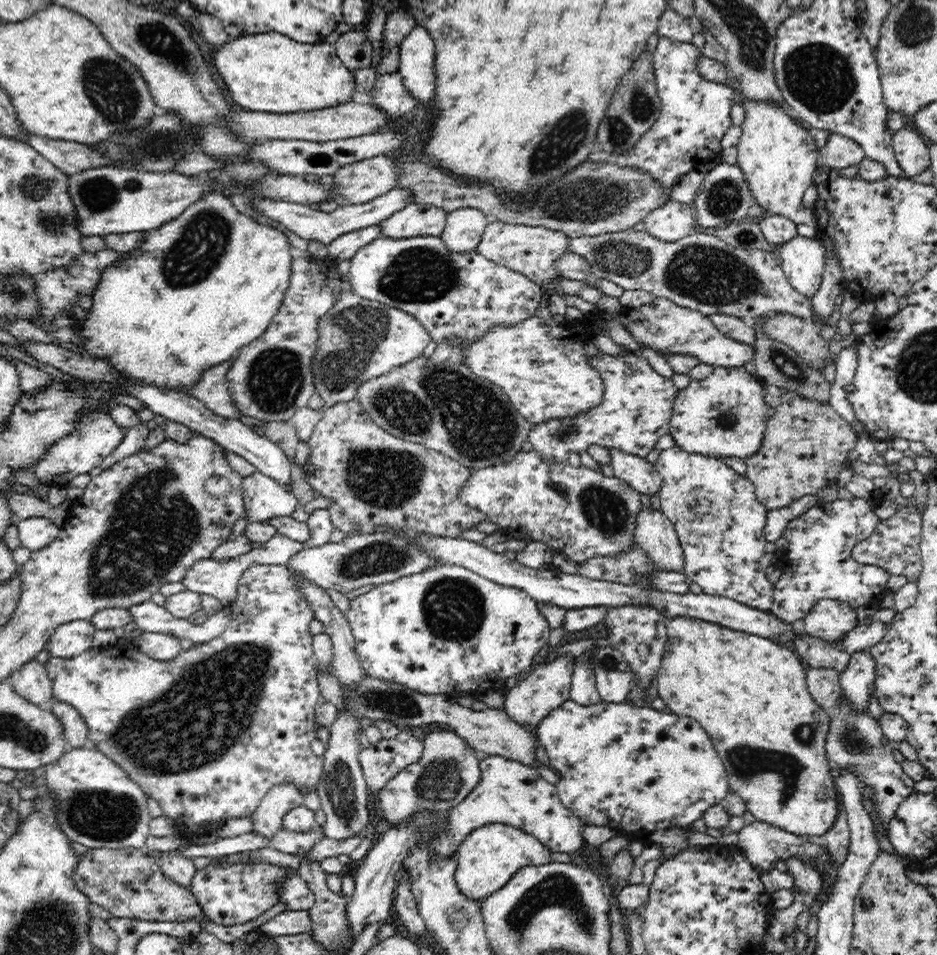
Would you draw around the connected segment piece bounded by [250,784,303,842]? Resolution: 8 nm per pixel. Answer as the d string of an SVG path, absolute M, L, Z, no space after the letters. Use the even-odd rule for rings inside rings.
M290 784L272 788L250 816L250 821L252 821L250 833L266 837L270 842L271 838L274 838L274 835L283 829L282 821L286 813L302 805L303 795L300 793L300 789Z

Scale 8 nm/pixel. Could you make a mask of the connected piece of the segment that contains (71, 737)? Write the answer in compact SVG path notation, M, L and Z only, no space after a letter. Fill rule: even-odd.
M53 700L52 703L51 712L62 721L63 733L69 749L82 747L89 733L89 728L86 721L82 719L82 715L70 704L58 700Z

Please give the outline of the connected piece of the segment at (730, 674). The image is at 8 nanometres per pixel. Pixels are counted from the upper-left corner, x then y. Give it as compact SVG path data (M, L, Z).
M676 616L676 618L667 619L666 626L668 641L660 670L656 674L659 697L670 708L672 713L688 716L696 720L710 735L713 745L726 767L730 778L731 791L744 799L747 810L754 815L757 821L769 822L798 836L822 838L826 830L830 830L830 826L834 824L834 820L838 816L837 786L830 775L832 766L826 759L826 749L824 749L824 742L826 742L826 734L831 719L825 710L812 699L812 695L808 691L804 666L796 658L796 654L793 654L791 647L761 636L738 632L713 622L706 622L689 616Z

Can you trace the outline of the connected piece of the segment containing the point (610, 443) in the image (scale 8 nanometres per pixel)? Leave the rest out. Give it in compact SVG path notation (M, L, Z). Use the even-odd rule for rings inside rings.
M629 352L617 356L604 353L598 359L590 357L589 360L600 373L605 386L602 402L578 416L535 425L528 436L533 450L547 460L564 460L568 452L581 453L598 444L605 449L618 449L645 457L658 439L669 432L678 387L672 379L657 374L644 357L638 358Z

